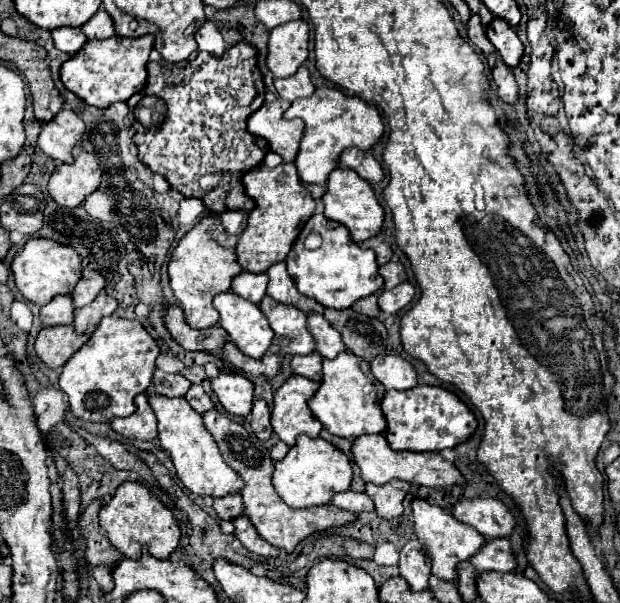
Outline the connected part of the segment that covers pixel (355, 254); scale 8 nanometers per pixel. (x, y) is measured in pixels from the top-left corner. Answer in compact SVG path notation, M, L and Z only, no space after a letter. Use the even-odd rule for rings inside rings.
M314 214L302 228L298 240L294 242L286 258L286 264L288 274L292 276L292 280L304 296L320 302L326 308L336 310L350 308L356 302L352 306L354 312L360 312L364 316L378 316L378 296L374 292L382 288L384 280L382 276L378 276L376 256L372 250L362 250L356 242L352 242L348 230L340 226L340 222L328 220L324 214ZM310 232L318 232L322 236L322 246L318 250L306 250L302 244Z

